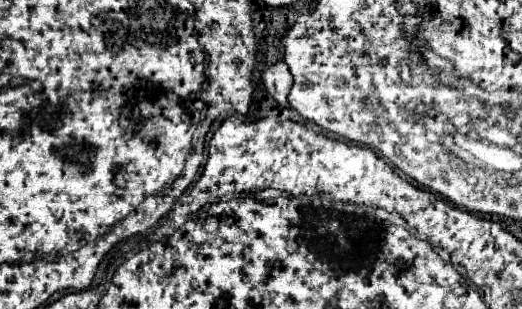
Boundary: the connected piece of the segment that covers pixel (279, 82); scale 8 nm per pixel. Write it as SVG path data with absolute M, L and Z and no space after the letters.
M278 61L270 67L266 67L262 71L262 81L264 81L266 89L270 91L270 95L278 101L278 105L284 109L290 109L288 93L292 87L292 75L288 73L288 65L284 65L284 61Z

